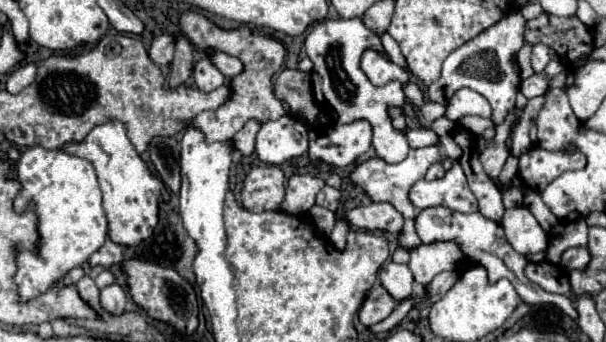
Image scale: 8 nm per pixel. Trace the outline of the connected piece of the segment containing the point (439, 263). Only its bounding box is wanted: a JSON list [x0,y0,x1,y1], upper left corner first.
[408,242,462,286]

